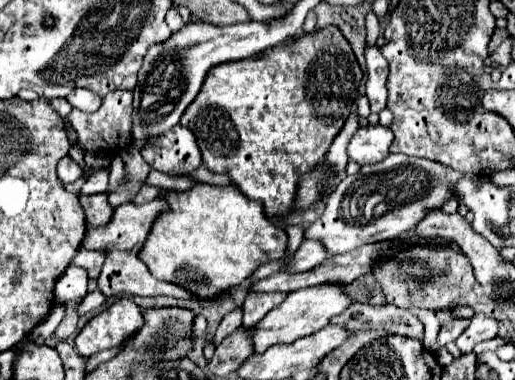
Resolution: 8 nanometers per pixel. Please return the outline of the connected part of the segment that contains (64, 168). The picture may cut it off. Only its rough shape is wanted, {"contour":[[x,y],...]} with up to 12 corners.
{"contour":[[71,156],[59,160],[57,176],[61,182],[73,182],[83,174]]}

